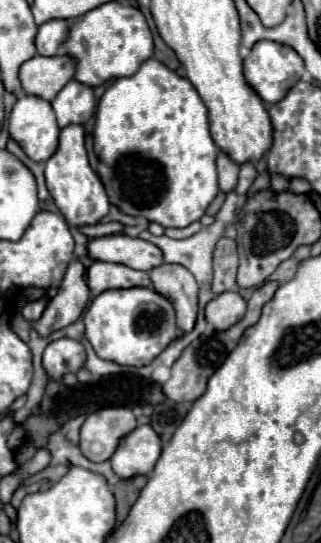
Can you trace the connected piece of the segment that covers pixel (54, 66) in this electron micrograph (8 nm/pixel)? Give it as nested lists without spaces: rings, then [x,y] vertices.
[[[68,54],[34,56],[20,66],[20,82],[26,94],[54,100],[54,96],[74,78],[76,60]]]

